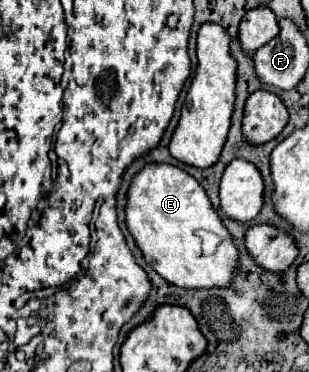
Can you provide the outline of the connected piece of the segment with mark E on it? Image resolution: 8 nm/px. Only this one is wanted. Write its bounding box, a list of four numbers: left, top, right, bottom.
[126,164,240,288]

